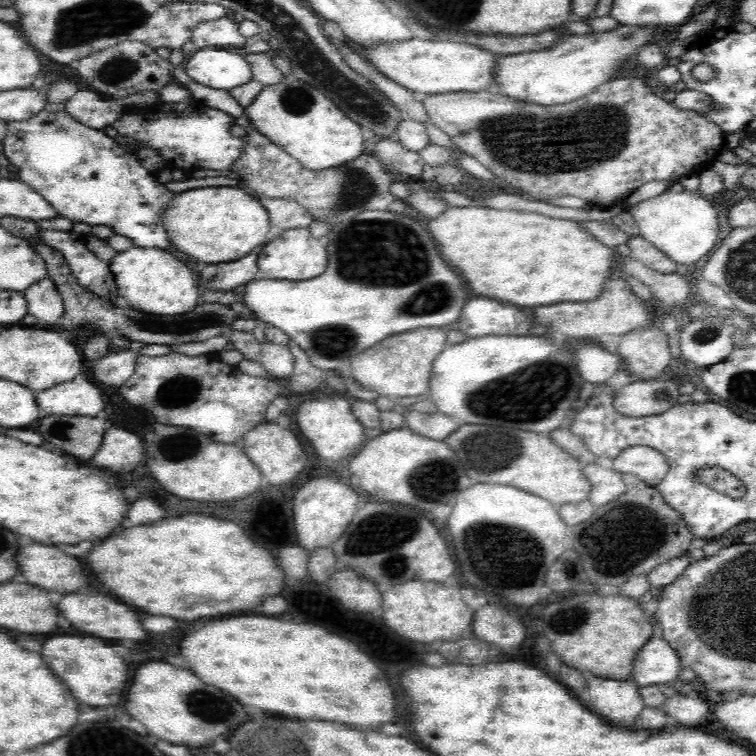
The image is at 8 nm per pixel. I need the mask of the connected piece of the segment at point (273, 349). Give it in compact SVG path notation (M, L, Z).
M268 339L259 342L258 361L271 378L288 378L293 373L295 358L288 345L274 344Z

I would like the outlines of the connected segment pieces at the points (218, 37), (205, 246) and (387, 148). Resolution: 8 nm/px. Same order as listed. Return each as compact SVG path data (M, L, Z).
M232 18L210 19L192 26L188 40L196 52L206 48L241 50L247 38L242 36L239 23Z
M196 188L178 194L164 210L164 228L170 242L204 266L233 262L264 243L269 235L267 210L243 189Z
M391 138L382 139L374 145L375 157L391 173L400 172L411 179L420 176L428 165L419 156L419 152L405 148L399 141Z

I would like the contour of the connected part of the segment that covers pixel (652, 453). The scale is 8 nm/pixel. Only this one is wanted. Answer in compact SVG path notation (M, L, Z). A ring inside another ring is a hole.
M649 446L626 448L613 460L613 470L630 474L646 484L657 487L668 470L665 456Z

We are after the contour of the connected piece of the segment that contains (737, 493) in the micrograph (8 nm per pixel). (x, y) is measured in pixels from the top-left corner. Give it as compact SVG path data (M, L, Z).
M718 466L697 468L689 472L689 478L696 484L706 486L714 492L719 492L733 501L744 498L746 485L736 478L732 472Z

